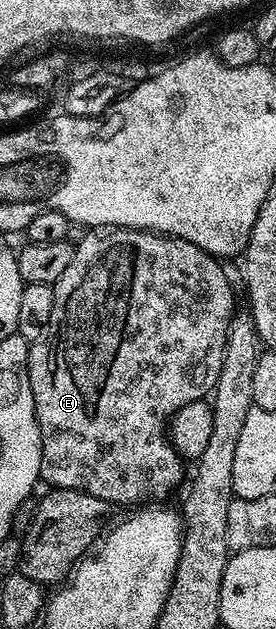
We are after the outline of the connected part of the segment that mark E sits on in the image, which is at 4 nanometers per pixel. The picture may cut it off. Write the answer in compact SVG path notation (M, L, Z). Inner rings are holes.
M111 228L109 231L90 231L82 242L74 245L72 263L64 275L53 285L56 303L52 307L52 323L39 341L29 346L26 355L26 370L32 387L34 414L42 436L42 462L40 477L46 485L56 488L70 488L72 491L86 492L107 503L115 501L126 505L129 501L142 503L145 497L166 497L182 481L183 458L171 445L168 436L170 418L176 411L193 401L209 398L220 379L220 367L226 354L226 340L230 330L230 320L234 318L236 289L229 285L227 276L221 271L222 261L178 237L168 237L151 233L144 229Z

